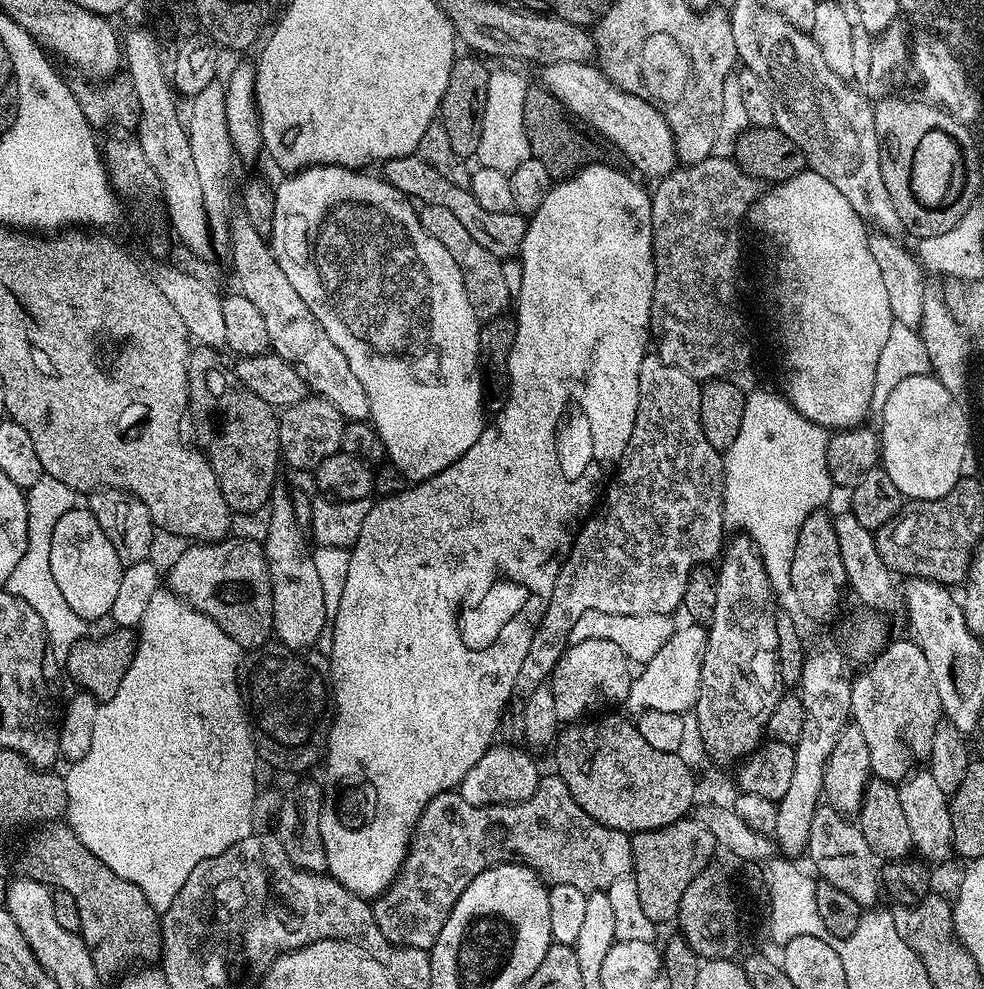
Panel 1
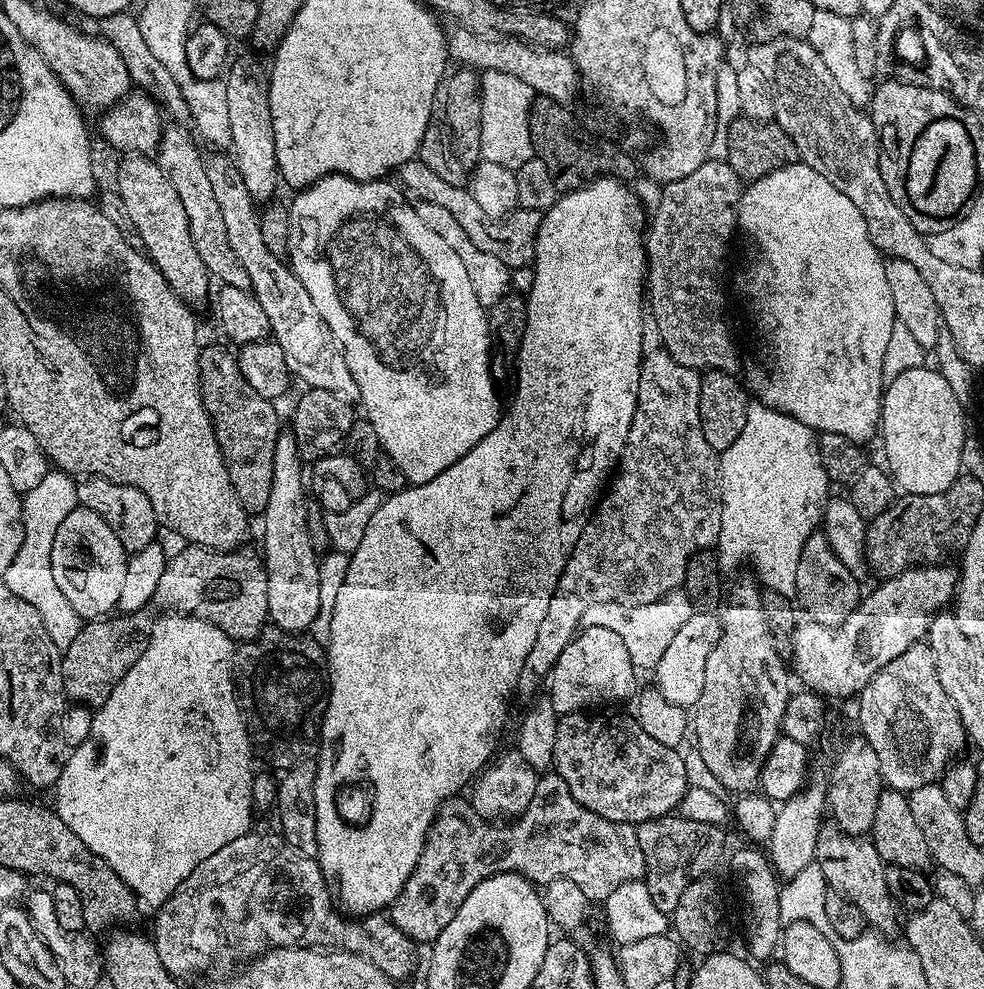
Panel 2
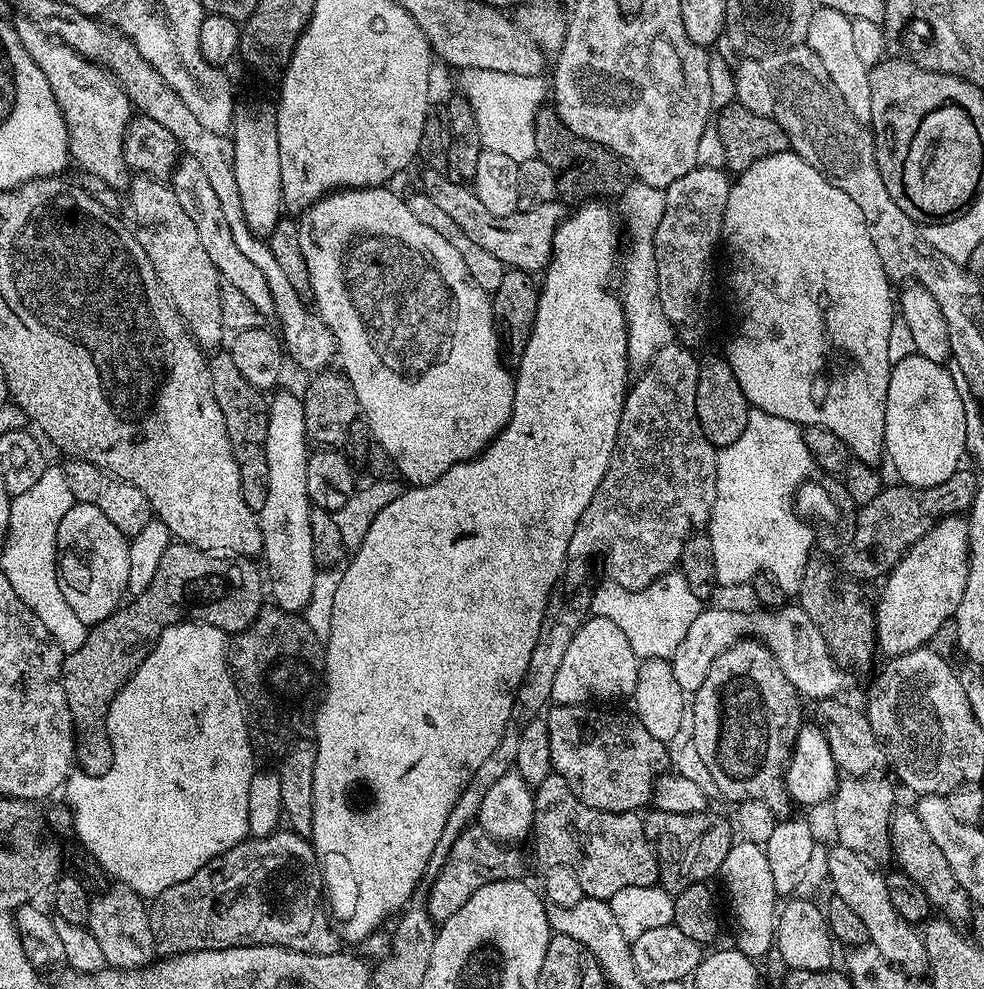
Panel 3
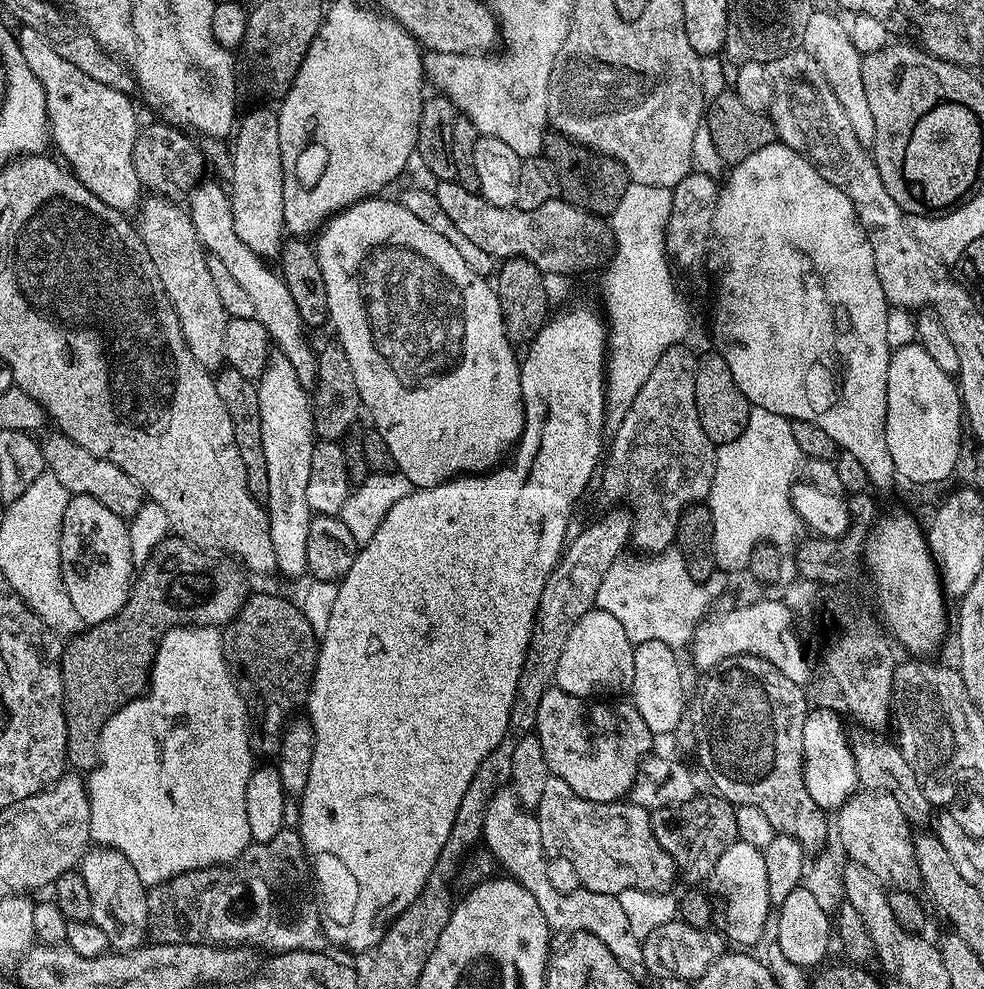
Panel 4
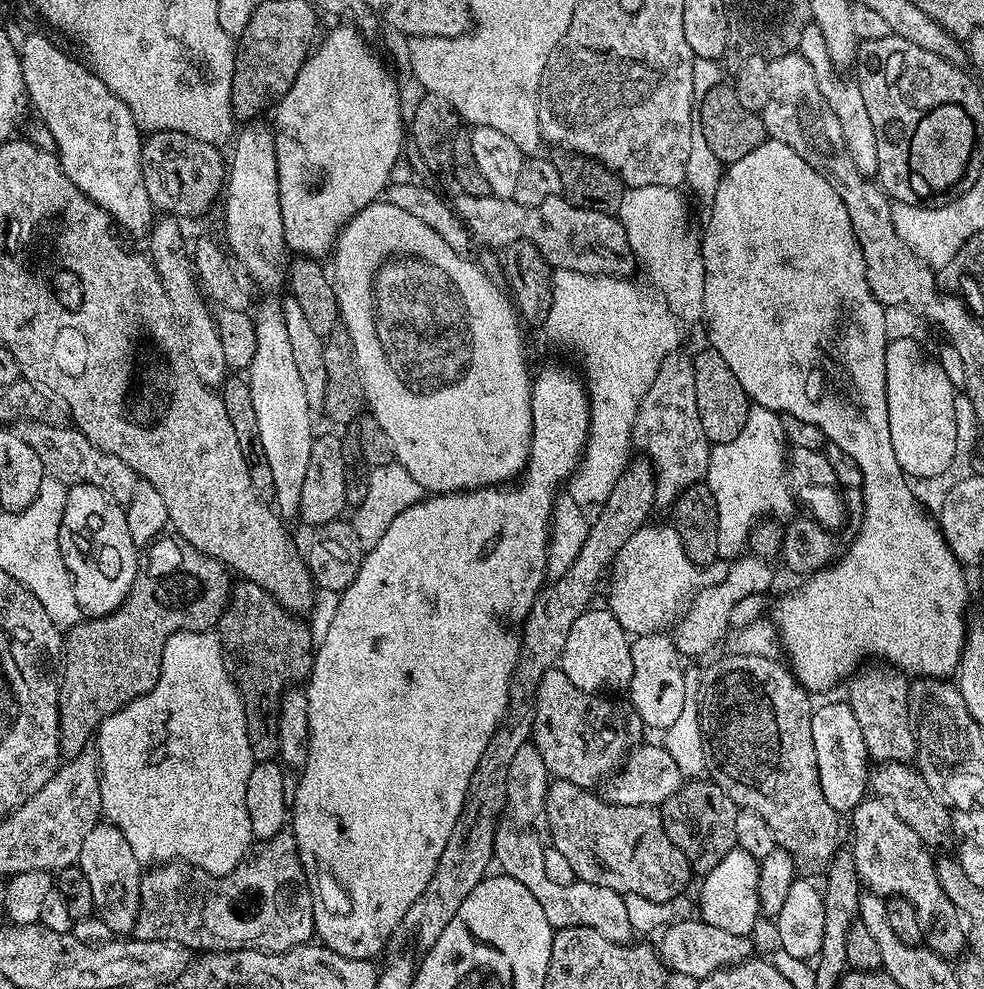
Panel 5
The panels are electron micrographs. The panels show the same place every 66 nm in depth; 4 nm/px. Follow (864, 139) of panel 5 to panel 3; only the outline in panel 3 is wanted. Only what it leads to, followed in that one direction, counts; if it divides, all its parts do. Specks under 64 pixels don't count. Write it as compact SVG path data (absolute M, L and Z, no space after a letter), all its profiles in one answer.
M816 6L810 17L809 34L806 47L814 50L818 58L822 58L822 66L830 73L830 82L842 94L842 102L846 102L846 110L858 118L858 122L867 125L871 121L870 114L870 70L862 66L862 61L856 53L852 40L852 17L842 14L838 10L830 10Z

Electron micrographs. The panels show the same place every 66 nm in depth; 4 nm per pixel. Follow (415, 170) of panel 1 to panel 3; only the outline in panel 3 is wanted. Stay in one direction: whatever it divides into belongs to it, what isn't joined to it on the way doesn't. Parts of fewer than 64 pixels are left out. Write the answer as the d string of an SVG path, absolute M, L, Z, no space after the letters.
M425 171L422 191L440 207L466 238L471 238L482 250L494 254L509 269L529 274L543 273L552 259L552 243L558 226L563 222L566 208L563 203L551 200L542 206L518 210L509 216L495 216L482 206L475 191L467 183L451 178L443 172Z

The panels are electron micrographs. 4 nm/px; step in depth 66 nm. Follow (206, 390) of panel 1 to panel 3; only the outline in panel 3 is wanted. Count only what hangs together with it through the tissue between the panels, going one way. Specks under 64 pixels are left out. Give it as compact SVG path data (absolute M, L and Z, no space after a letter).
M213 351L208 360L210 382L214 390L214 398L218 398L218 407L222 410L222 418L226 422L226 434L230 438L232 453L238 462L238 474L242 482L242 498L246 502L246 506L250 506L253 512L259 514L262 506L266 506L266 494L268 493L266 432L268 430L269 401L266 399L265 393L250 386L250 382L246 382L246 377L239 372L231 351L222 351Z

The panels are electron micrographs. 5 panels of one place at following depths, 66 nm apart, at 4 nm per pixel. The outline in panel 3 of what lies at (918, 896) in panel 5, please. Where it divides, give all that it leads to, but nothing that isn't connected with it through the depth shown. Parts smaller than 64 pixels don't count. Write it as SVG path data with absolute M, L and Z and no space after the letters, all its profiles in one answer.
M869 774L841 779L830 801L834 806L839 847L865 852L871 860L884 862L890 856L890 822L897 801L896 792L892 789L893 781L879 780L878 777Z

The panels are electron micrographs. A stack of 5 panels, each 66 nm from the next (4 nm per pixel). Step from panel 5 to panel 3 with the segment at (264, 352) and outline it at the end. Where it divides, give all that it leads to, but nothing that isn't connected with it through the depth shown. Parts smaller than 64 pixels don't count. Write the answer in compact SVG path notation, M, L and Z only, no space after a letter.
M277 391L268 406L266 432L266 470L268 493L266 506L258 514L262 530L262 559L268 563L266 576L270 581L270 596L275 607L289 614L303 613L312 597L318 565L314 556L314 538L311 532L311 512L314 507L308 498L306 474L310 441L306 434L304 402L299 395Z

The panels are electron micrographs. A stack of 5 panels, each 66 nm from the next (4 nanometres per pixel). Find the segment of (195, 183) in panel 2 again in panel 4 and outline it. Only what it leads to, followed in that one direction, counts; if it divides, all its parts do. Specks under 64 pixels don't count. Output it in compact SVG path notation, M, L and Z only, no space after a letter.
M209 178L201 179L200 183L187 193L186 211L193 222L194 230L204 246L204 251L208 256L220 259L226 266L226 271L246 289L246 295L254 302L256 311L255 319L266 326L269 337L275 342L279 351L294 366L294 374L298 374L298 382L309 390L316 387L317 349L308 345L308 340L304 337L306 327L302 318L298 314L298 309L294 306L294 301L290 298L286 282L280 274L273 273L267 268L265 257L254 254L250 246L238 238L234 231L234 214L232 213L232 198L220 184L215 184Z

